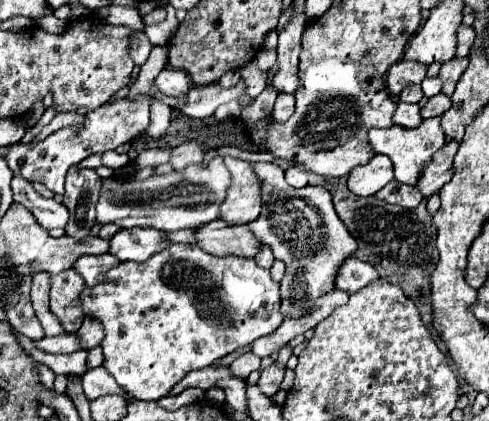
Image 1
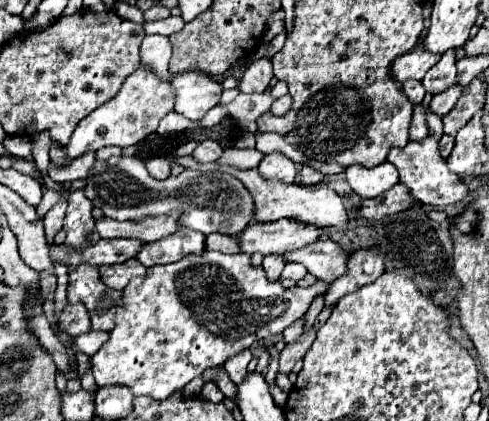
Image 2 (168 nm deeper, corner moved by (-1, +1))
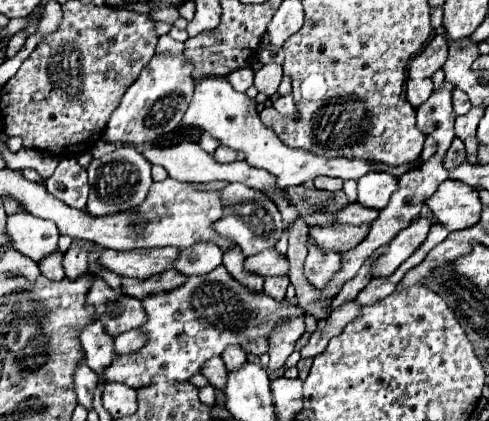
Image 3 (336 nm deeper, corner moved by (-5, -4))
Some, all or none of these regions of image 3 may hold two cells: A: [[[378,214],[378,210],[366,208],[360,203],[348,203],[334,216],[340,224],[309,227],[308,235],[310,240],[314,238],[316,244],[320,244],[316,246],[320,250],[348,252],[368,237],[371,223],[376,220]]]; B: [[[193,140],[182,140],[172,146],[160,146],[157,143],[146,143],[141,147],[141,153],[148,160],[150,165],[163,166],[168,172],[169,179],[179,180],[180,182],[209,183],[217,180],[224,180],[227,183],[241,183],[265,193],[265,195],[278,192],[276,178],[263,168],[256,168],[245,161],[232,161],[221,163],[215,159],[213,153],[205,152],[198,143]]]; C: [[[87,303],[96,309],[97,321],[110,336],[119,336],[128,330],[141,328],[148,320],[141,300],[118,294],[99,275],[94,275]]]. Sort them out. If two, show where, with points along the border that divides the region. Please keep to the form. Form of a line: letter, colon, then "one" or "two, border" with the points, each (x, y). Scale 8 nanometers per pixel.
A: two, border (340, 223), (352, 223), (354, 225), (365, 222), (370, 223)
B: one
C: one

